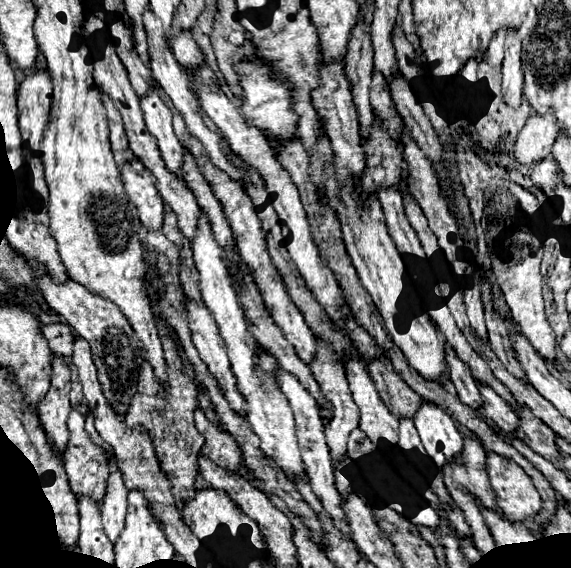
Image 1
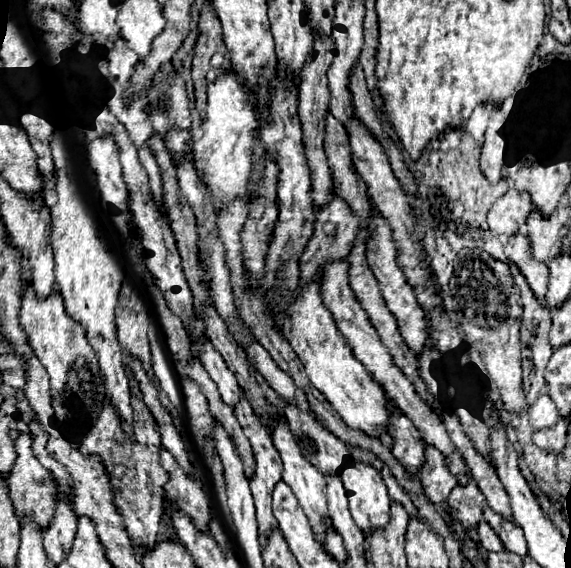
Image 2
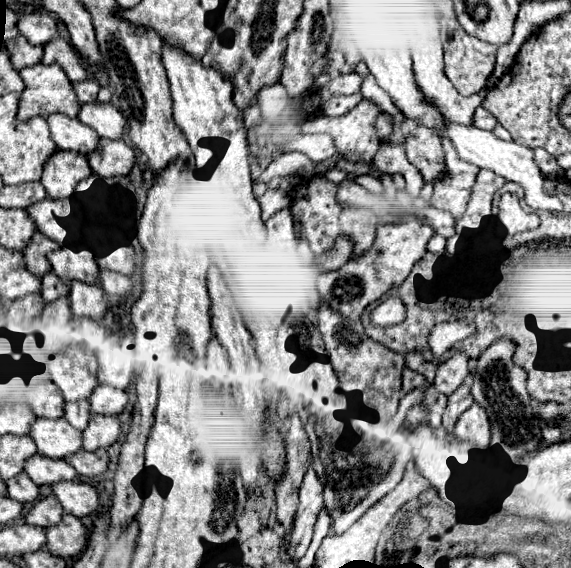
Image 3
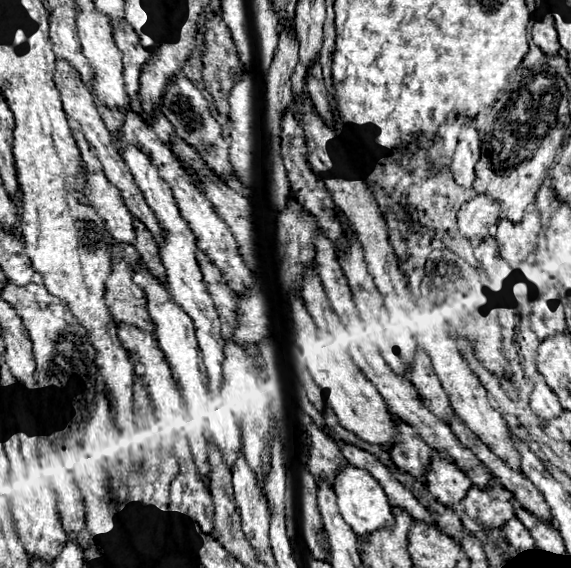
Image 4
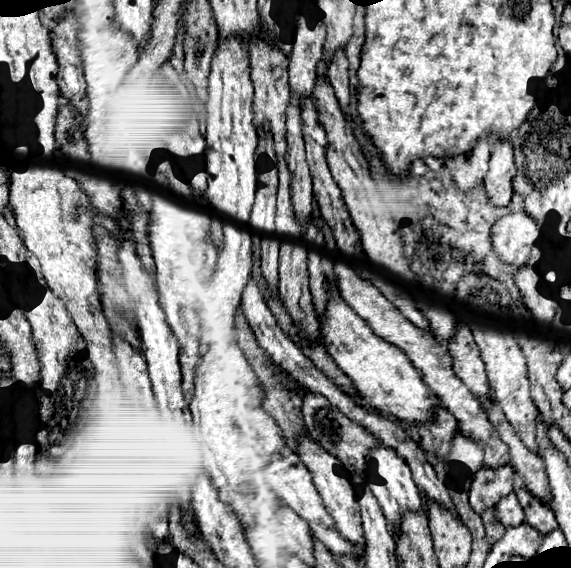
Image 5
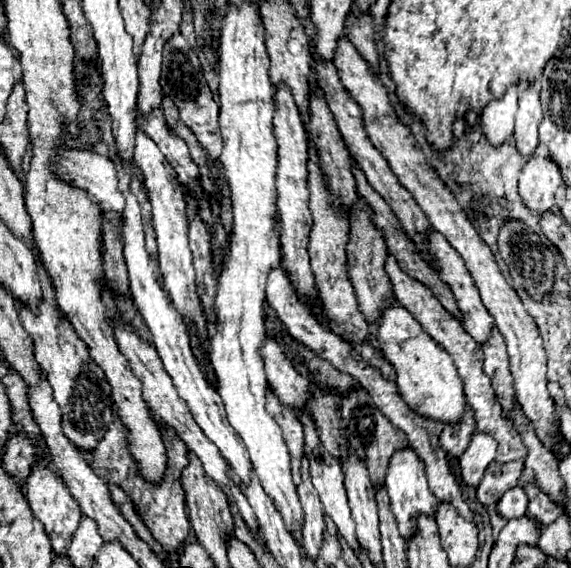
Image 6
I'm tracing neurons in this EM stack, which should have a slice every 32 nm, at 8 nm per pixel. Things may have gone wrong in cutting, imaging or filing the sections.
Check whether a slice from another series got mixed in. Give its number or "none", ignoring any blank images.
3

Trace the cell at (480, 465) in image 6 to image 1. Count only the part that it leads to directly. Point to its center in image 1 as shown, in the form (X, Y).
(498, 413)

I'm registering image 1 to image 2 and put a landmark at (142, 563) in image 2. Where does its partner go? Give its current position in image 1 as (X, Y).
(185, 521)

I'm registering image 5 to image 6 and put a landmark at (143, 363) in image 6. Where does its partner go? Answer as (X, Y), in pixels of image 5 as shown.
(130, 367)

